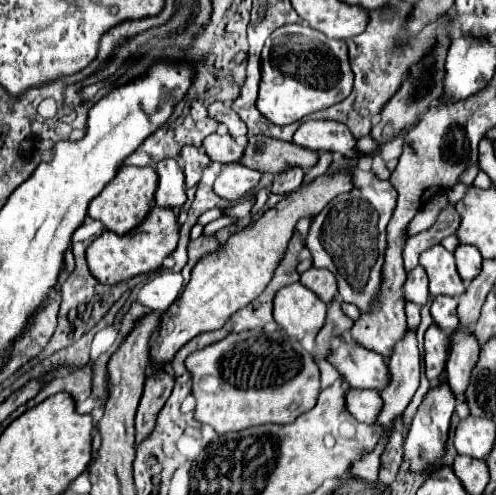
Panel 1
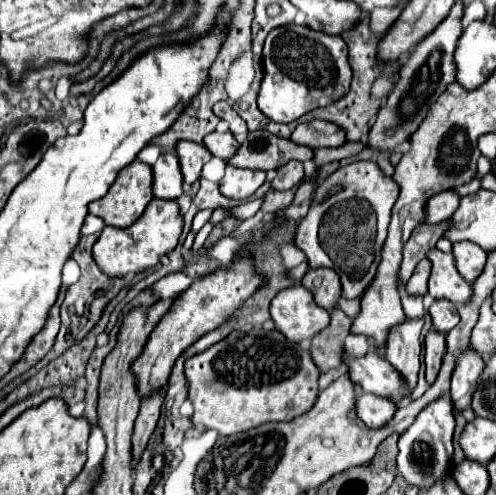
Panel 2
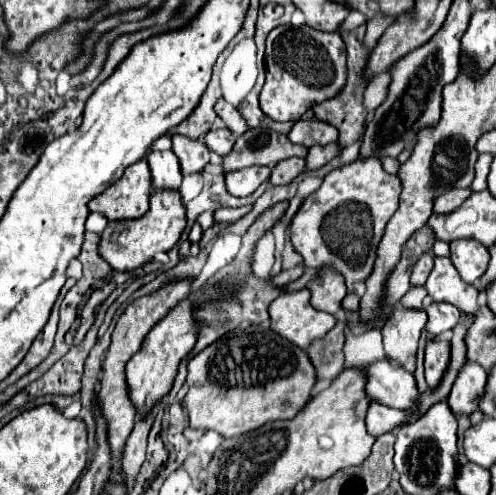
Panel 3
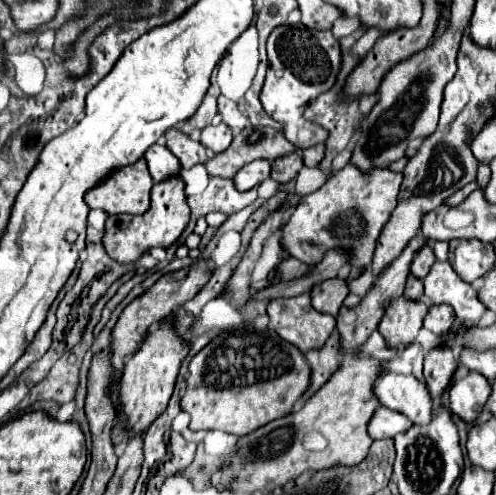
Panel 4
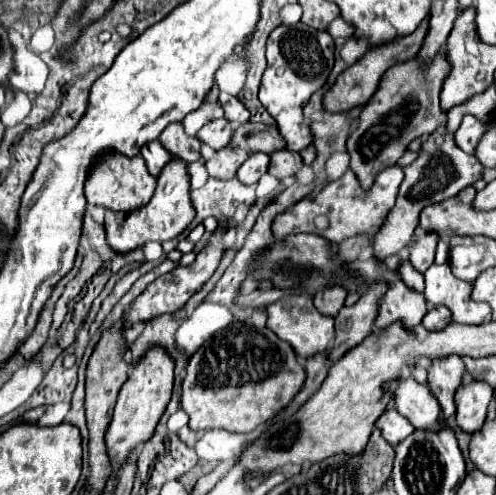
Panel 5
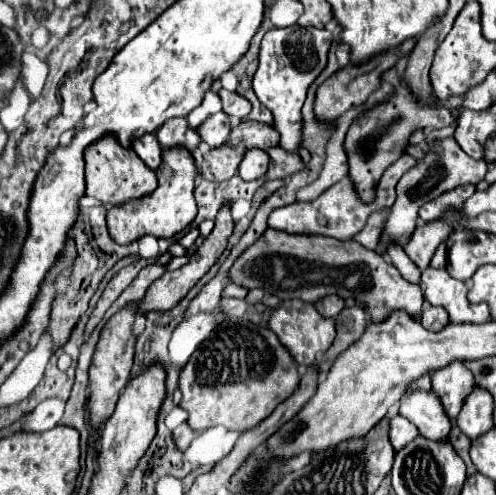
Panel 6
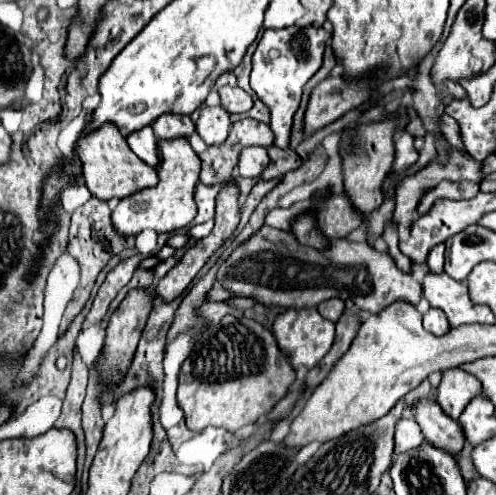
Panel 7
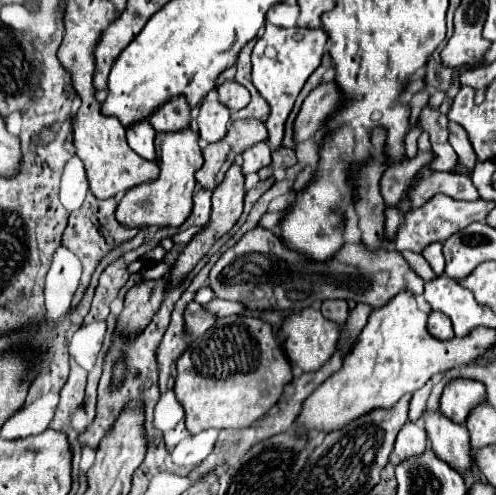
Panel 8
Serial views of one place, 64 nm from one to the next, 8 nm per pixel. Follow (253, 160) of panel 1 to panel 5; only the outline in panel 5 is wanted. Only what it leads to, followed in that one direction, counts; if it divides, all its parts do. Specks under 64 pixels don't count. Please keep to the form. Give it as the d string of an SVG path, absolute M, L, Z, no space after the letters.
M256 122L240 124L240 128L236 128L232 134L230 144L216 150L214 156L206 160L208 176L218 180L234 178L242 162L252 152L272 154L274 150L280 150L280 148L284 148L284 138L280 136L276 126L266 126Z

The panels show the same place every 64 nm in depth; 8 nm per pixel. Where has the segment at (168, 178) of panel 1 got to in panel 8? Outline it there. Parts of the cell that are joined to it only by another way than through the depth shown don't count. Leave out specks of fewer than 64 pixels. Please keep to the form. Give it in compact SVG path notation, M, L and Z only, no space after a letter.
M144 120L144 124L134 124L132 128L126 128L126 134L128 134L128 144L134 152L138 152L146 160L156 158L154 152L156 130L152 128L152 124L148 124L148 120Z

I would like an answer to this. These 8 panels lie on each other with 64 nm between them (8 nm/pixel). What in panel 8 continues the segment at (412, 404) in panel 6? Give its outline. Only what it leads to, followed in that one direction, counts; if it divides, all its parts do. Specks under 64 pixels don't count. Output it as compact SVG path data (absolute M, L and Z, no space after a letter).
M424 412L422 418L436 456L446 464L452 464L456 472L468 474L474 464L474 450L470 448L466 426L454 424L440 412Z

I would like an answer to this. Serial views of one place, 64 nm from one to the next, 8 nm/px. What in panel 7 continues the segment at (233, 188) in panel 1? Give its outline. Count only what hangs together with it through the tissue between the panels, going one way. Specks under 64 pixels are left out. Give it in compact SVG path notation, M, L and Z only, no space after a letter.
M244 148L238 162L238 174L242 178L258 178L258 174L268 166L268 150L266 148Z

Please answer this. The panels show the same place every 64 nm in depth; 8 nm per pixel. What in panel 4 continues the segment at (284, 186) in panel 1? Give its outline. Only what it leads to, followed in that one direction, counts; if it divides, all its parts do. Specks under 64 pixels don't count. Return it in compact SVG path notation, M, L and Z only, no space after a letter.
M292 152L290 156L280 156L272 162L272 178L278 180L280 184L286 184L296 178L298 170L302 168L302 156L298 152Z

